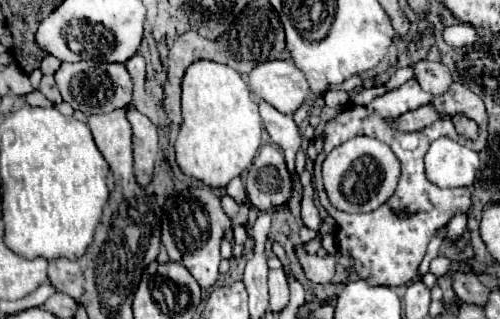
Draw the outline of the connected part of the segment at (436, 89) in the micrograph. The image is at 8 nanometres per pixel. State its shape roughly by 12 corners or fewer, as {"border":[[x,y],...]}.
{"border":[[421,60],[415,78],[433,96],[449,90],[451,72],[441,62]]}

